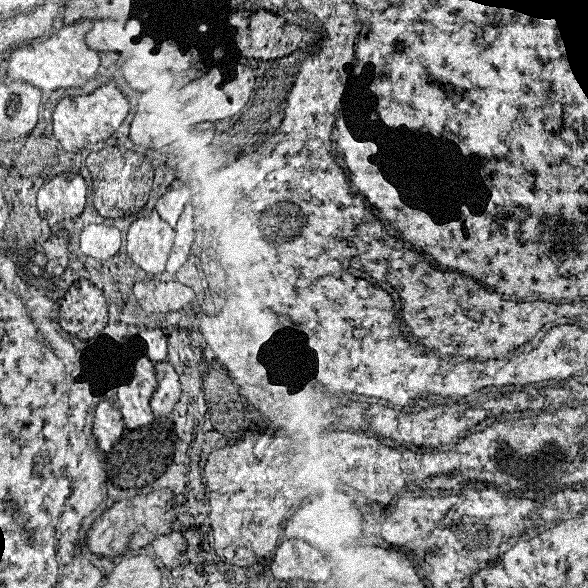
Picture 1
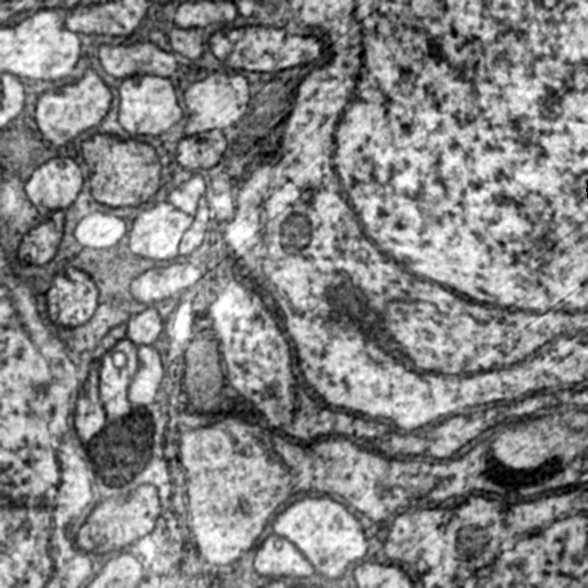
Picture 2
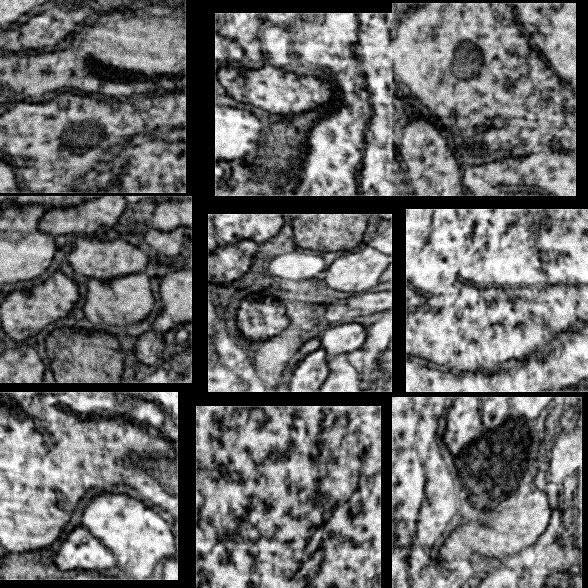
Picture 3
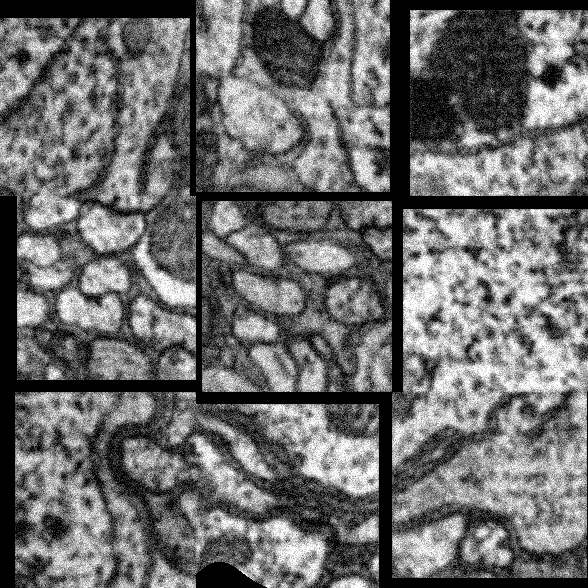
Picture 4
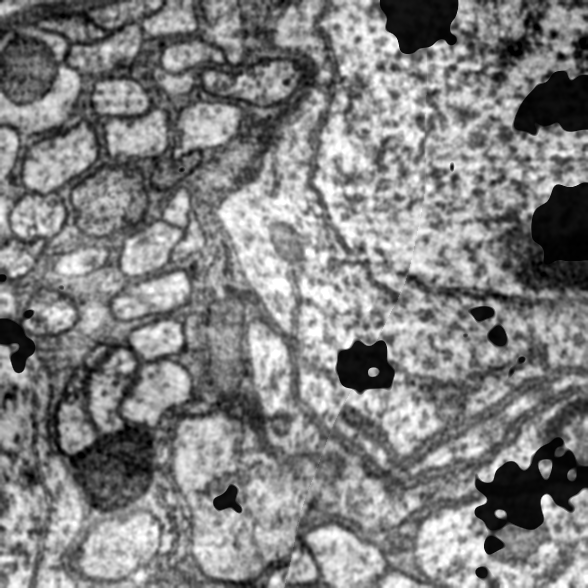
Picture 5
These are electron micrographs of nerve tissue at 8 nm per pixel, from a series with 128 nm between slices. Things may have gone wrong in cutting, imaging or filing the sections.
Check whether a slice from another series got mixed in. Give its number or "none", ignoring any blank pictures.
none

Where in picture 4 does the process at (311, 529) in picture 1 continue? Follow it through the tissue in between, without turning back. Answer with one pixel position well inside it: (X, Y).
(419, 553)

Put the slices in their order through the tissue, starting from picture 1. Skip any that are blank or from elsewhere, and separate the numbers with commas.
1, 2, 3, 5, 4

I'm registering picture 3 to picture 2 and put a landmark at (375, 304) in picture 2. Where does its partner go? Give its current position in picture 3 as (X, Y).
(544, 114)

